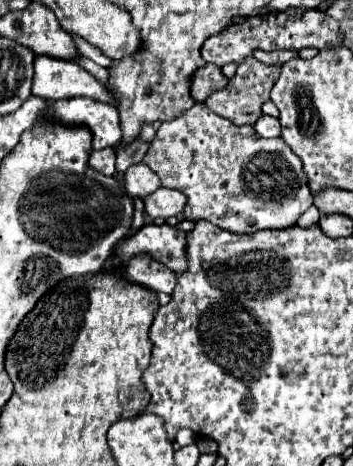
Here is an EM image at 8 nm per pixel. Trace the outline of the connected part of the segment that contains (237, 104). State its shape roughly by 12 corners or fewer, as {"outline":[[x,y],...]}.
{"outline":[[250,57],[204,103],[238,127],[254,125],[280,65]]}

